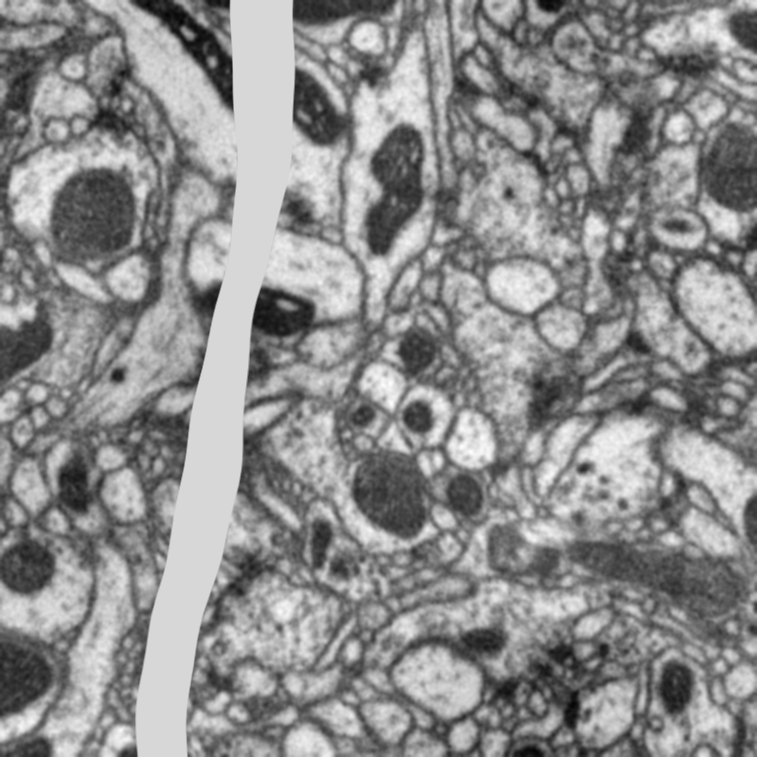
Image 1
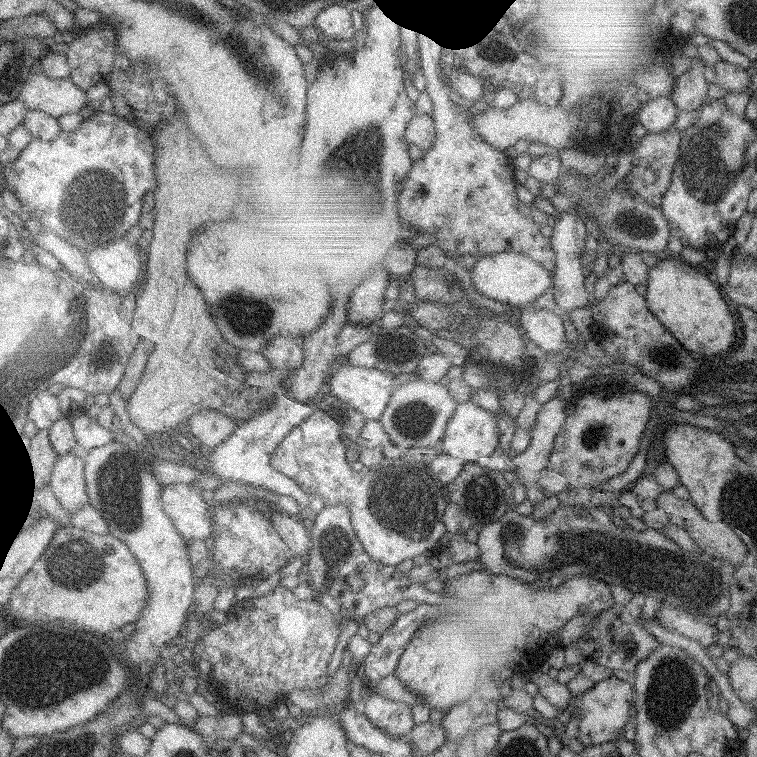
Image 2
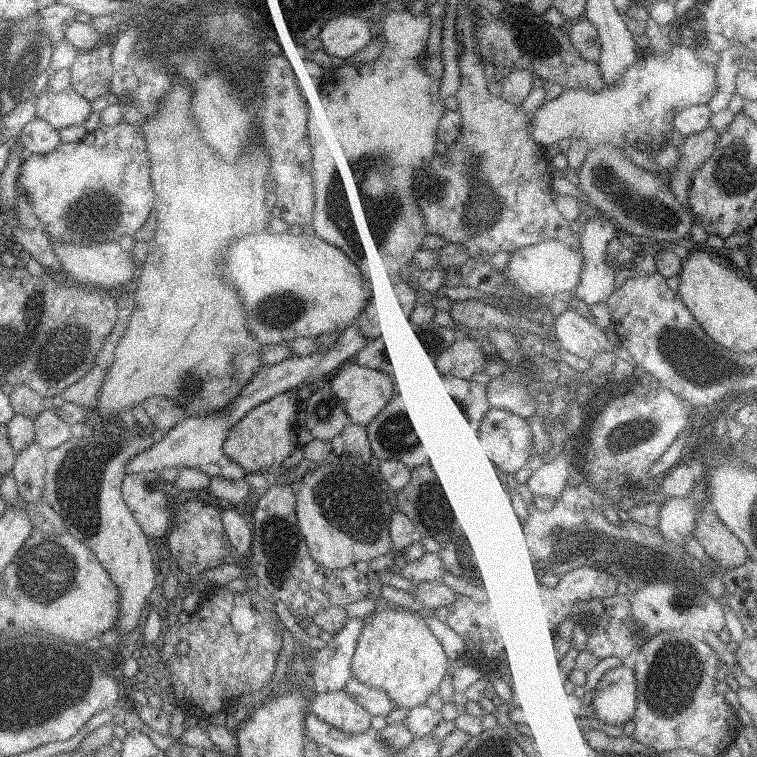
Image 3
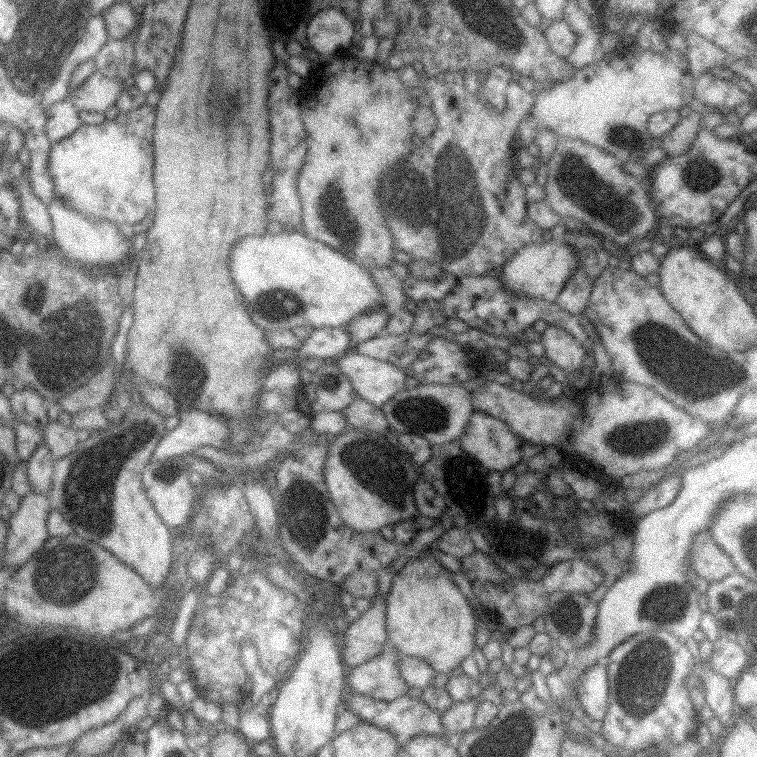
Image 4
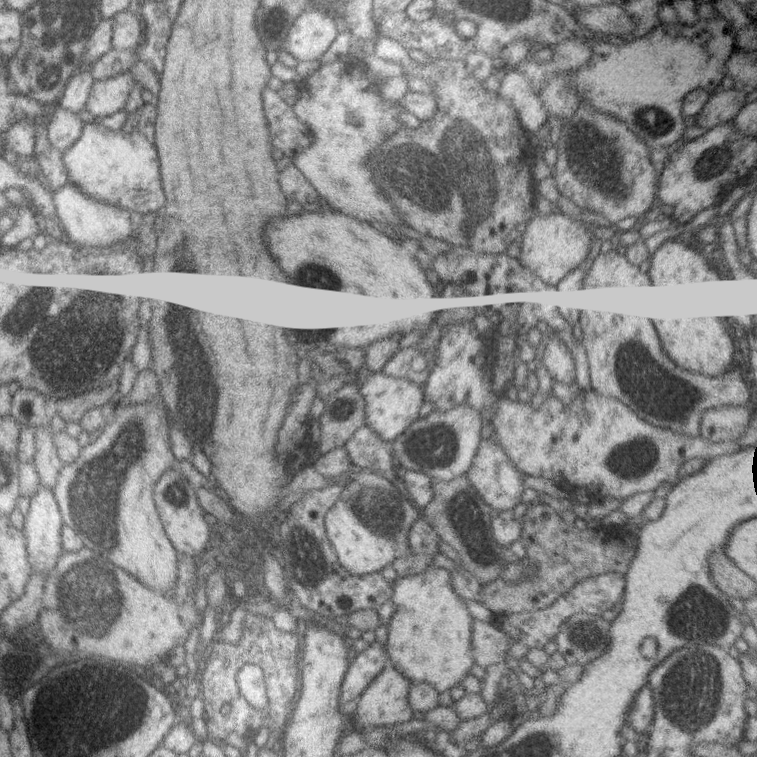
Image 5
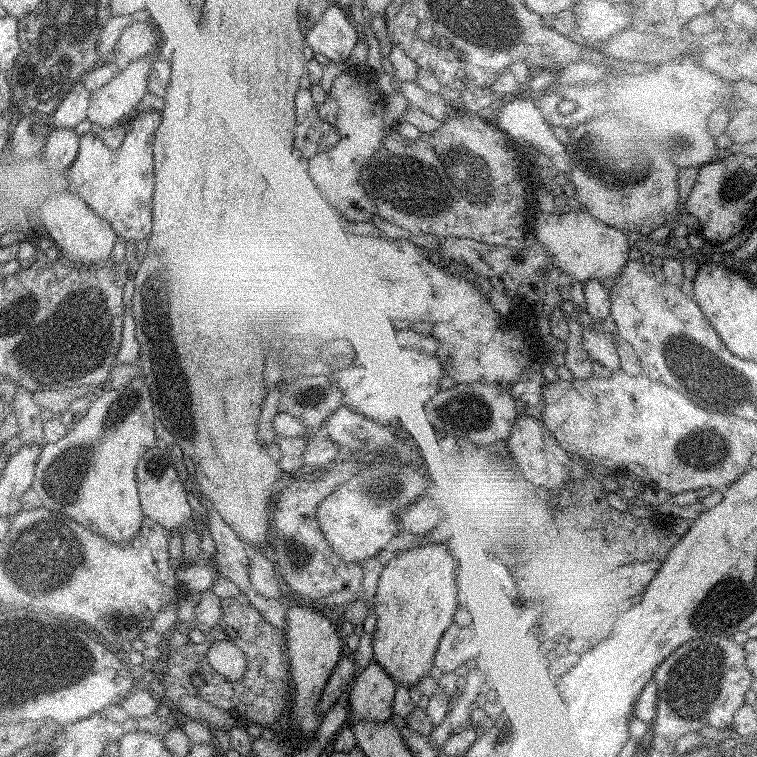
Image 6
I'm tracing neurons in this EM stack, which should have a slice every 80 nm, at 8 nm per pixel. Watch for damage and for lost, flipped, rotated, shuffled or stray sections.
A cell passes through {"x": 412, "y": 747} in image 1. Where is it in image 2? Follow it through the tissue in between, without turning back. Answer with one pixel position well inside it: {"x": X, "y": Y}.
{"x": 427, "y": 739}

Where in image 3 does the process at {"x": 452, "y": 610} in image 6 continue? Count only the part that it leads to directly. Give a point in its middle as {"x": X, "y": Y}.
{"x": 398, "y": 655}

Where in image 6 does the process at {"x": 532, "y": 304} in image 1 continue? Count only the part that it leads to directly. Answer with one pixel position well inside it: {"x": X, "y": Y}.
{"x": 582, "y": 248}

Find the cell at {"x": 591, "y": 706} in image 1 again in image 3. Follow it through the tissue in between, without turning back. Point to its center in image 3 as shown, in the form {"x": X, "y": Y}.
{"x": 614, "y": 702}

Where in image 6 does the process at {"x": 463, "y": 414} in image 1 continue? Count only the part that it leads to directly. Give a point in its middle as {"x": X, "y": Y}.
{"x": 544, "y": 462}

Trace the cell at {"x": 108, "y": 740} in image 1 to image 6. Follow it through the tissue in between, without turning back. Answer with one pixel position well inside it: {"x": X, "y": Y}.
{"x": 145, "y": 756}

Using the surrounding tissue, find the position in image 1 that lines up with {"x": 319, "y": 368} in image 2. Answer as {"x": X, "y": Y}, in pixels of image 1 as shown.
{"x": 354, "y": 361}

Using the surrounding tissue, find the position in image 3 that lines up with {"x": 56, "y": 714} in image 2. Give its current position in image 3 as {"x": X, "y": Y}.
{"x": 33, "y": 734}

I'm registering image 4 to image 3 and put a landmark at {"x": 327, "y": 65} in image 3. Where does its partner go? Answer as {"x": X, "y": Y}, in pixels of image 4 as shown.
{"x": 315, "y": 61}

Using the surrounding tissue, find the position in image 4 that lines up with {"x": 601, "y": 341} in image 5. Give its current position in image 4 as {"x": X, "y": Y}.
{"x": 617, "y": 328}

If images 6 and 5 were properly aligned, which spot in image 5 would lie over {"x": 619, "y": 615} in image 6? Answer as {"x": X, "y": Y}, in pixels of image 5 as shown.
{"x": 604, "y": 624}

